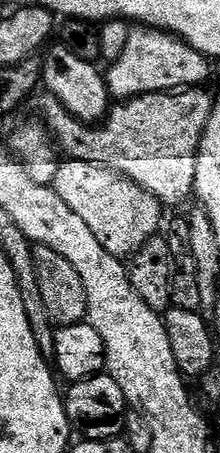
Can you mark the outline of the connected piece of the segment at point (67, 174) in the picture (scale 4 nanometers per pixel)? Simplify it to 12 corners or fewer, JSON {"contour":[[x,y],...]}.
{"contour":[[65,158],[51,188],[102,249],[131,257],[161,203],[109,167]]}

